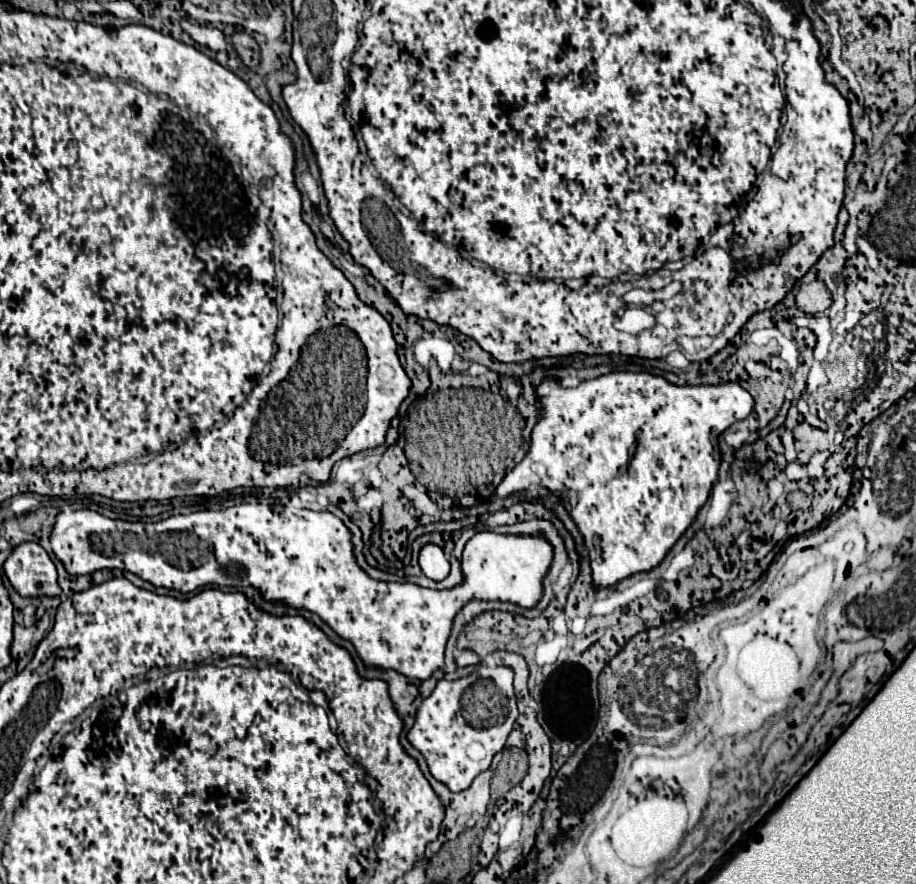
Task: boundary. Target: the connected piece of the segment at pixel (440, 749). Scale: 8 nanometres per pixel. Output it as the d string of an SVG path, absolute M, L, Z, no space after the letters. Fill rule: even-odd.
M480 665L472 675L464 679L440 681L426 703L420 705L418 719L406 737L424 755L432 777L444 783L450 791L460 793L468 789L474 777L486 771L492 763L492 757L504 749L506 737L518 717L512 677L514 673L510 667ZM461 711L468 715L468 723L476 723L476 727L488 729L474 729L466 723ZM492 723L500 725L492 727Z

